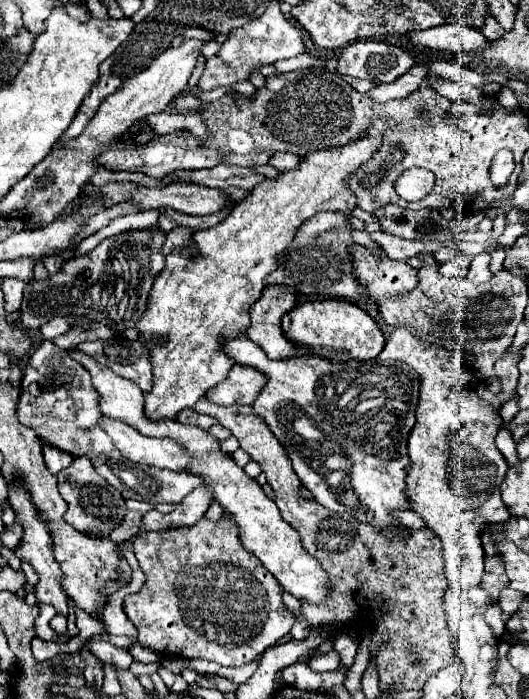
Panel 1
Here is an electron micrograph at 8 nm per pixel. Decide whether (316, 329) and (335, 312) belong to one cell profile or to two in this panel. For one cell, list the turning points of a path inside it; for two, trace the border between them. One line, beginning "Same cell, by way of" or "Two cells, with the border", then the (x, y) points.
Same cell, by way of (327, 322)

